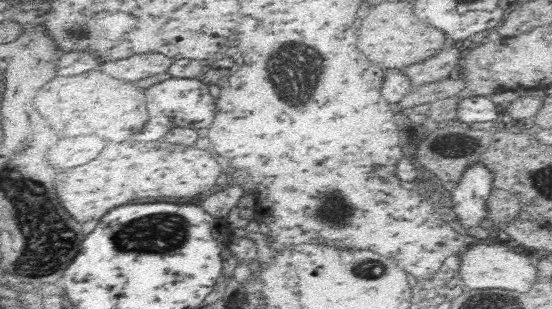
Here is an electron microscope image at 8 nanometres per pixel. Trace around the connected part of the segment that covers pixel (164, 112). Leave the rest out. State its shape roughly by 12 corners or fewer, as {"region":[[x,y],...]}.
{"region":[[196,78],[145,90],[146,142],[174,128],[209,129],[214,96]]}

